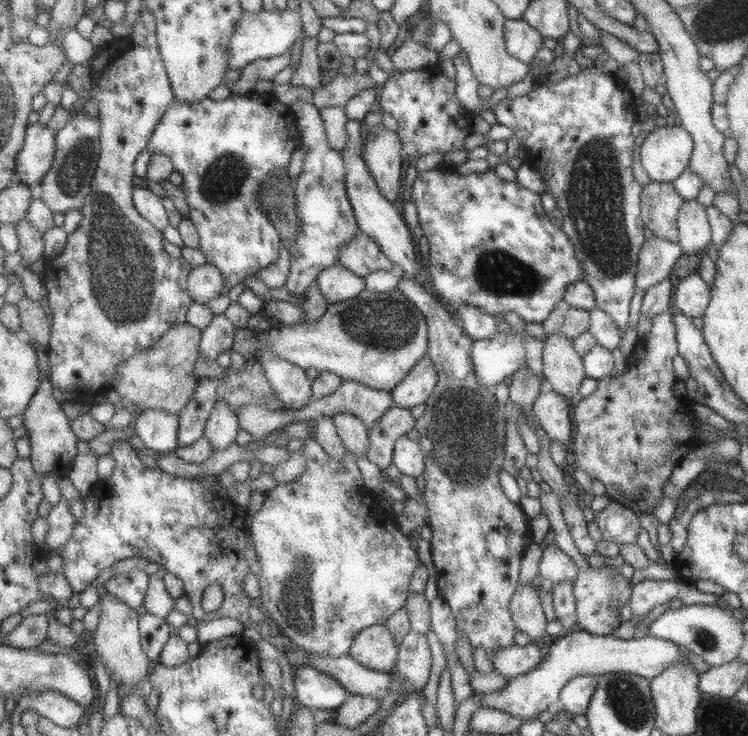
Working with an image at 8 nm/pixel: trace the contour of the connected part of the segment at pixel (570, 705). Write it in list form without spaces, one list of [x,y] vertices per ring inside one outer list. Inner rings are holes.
[[[580,675],[571,678],[558,698],[560,706],[572,715],[585,715],[598,683],[598,675]]]

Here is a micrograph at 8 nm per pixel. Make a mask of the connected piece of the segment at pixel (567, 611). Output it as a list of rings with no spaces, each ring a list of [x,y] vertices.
[[[558,581],[553,588],[553,607],[562,628],[572,632],[577,625],[577,604],[573,581]]]

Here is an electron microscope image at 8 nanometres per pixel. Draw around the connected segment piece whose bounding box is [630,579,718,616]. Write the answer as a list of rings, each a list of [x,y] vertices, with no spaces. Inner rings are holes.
[[[645,579],[632,587],[630,598],[632,613],[640,616],[646,615],[660,604],[670,603],[679,598],[684,605],[717,605],[718,596],[701,592],[696,585],[688,585],[685,580],[649,580]]]

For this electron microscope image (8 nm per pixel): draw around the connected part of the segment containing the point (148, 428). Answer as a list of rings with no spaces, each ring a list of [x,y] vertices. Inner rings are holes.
[[[147,410],[138,419],[138,436],[148,448],[174,453],[180,447],[181,416],[168,410]]]

